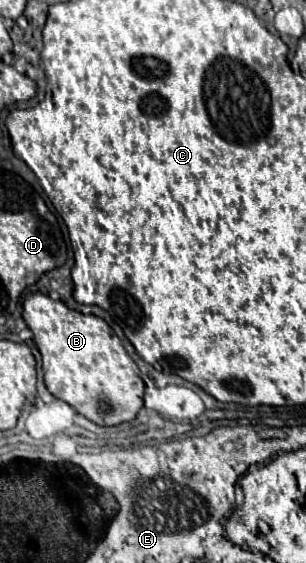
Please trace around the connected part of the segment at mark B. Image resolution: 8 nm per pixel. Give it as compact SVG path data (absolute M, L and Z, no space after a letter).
M30 292L24 298L24 312L22 318L26 320L28 328L34 332L34 342L42 354L42 372L44 384L56 398L74 406L74 410L98 426L116 426L122 422L130 422L144 406L144 382L140 378L140 370L134 360L124 350L120 338L114 330L98 316L80 314L70 310L64 302L56 302L42 292Z

